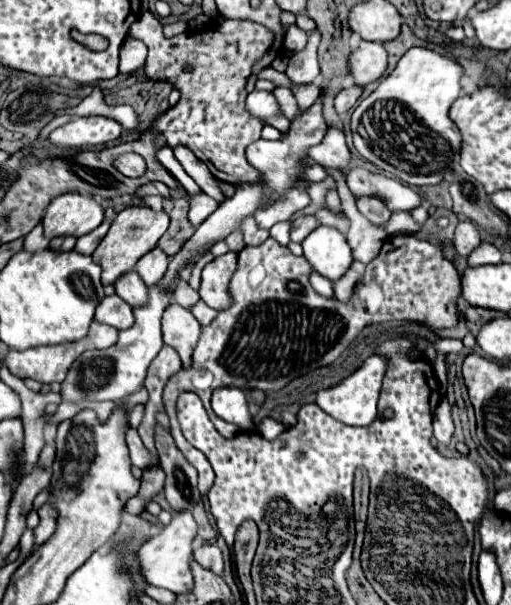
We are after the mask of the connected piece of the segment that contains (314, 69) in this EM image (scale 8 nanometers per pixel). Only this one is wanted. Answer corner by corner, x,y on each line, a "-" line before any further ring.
314,29
308,37
308,45
302,51
298,51
290,57
286,75
294,83
314,83
314,81
318,81
318,75
320,75
320,67
318,67
318,59
316,59
318,43
320,43
320,31

